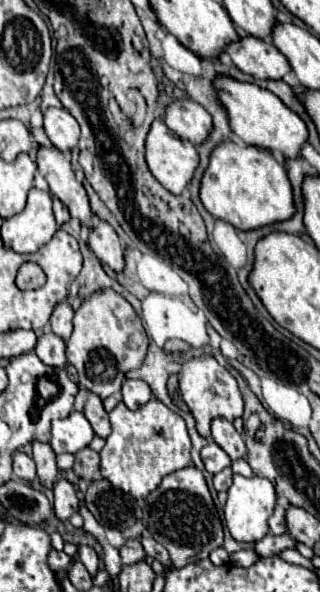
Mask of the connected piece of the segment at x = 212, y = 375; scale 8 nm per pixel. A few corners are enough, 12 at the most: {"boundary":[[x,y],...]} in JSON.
{"boundary":[[213,357],[183,363],[183,401],[197,433],[243,417],[237,381]]}

